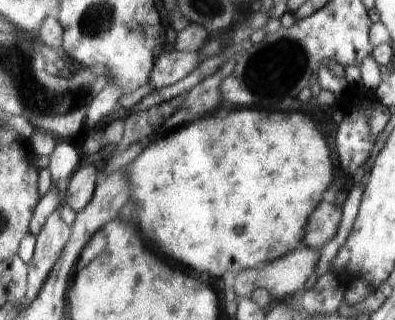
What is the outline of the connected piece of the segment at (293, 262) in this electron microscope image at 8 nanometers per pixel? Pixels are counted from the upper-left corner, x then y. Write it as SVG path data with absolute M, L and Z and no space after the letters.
M302 242L294 251L288 252L287 255L281 256L279 259L272 260L271 263L263 263L261 266L240 271L236 274L234 282L236 297L239 299L249 297L251 292L262 287L266 288L277 301L287 301L297 291L303 291L308 278L316 270L319 254L319 252L312 250L312 248L306 248L306 244Z

